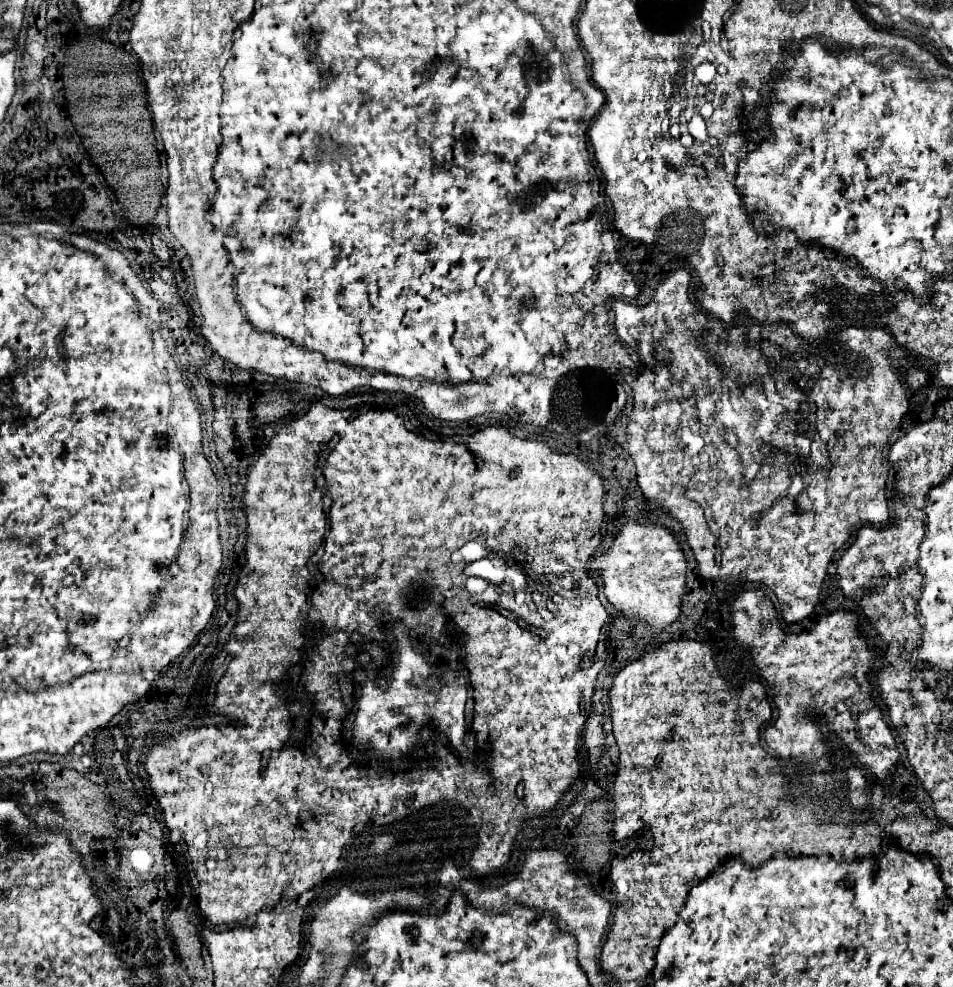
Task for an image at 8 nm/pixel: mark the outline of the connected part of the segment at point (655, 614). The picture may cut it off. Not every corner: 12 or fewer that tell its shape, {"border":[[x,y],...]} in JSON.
{"border":[[628,523],[588,563],[626,617],[680,615],[686,559],[660,525]]}

